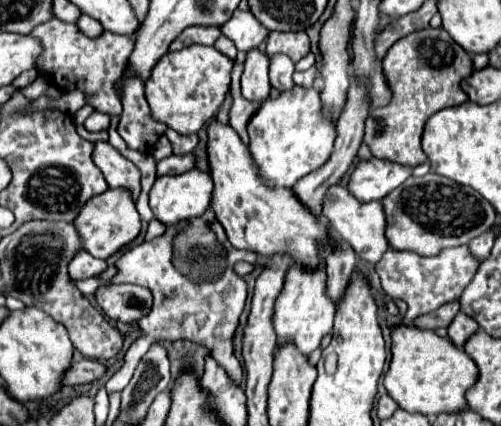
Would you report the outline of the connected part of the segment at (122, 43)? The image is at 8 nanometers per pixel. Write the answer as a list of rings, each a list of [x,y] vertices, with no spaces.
[[[55,18],[47,20],[45,24],[39,24],[31,32],[31,36],[39,38],[43,46],[39,60],[35,60],[35,68],[43,72],[55,88],[63,92],[81,90],[87,98],[87,104],[91,104],[97,112],[105,112],[111,116],[121,114],[121,100],[115,90],[115,84],[129,62],[133,48],[131,36],[115,36],[111,32],[103,32],[97,38],[89,38],[75,24],[67,24]]]

